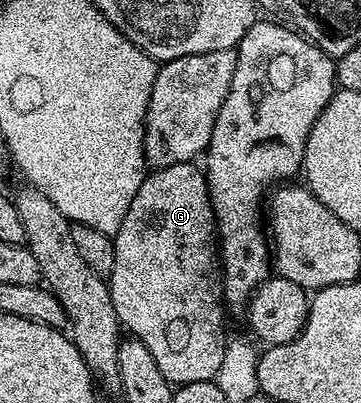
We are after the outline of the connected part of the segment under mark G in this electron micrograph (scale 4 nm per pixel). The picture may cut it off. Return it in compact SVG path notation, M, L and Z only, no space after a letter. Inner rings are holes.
M194 162L153 169L142 179L132 206L128 206L128 214L124 214L124 222L120 222L120 230L112 239L116 266L112 266L108 283L118 324L125 331L127 328L133 339L148 346L152 358L156 358L156 366L160 366L160 374L171 385L213 380L224 359L228 333L216 221L205 171Z

